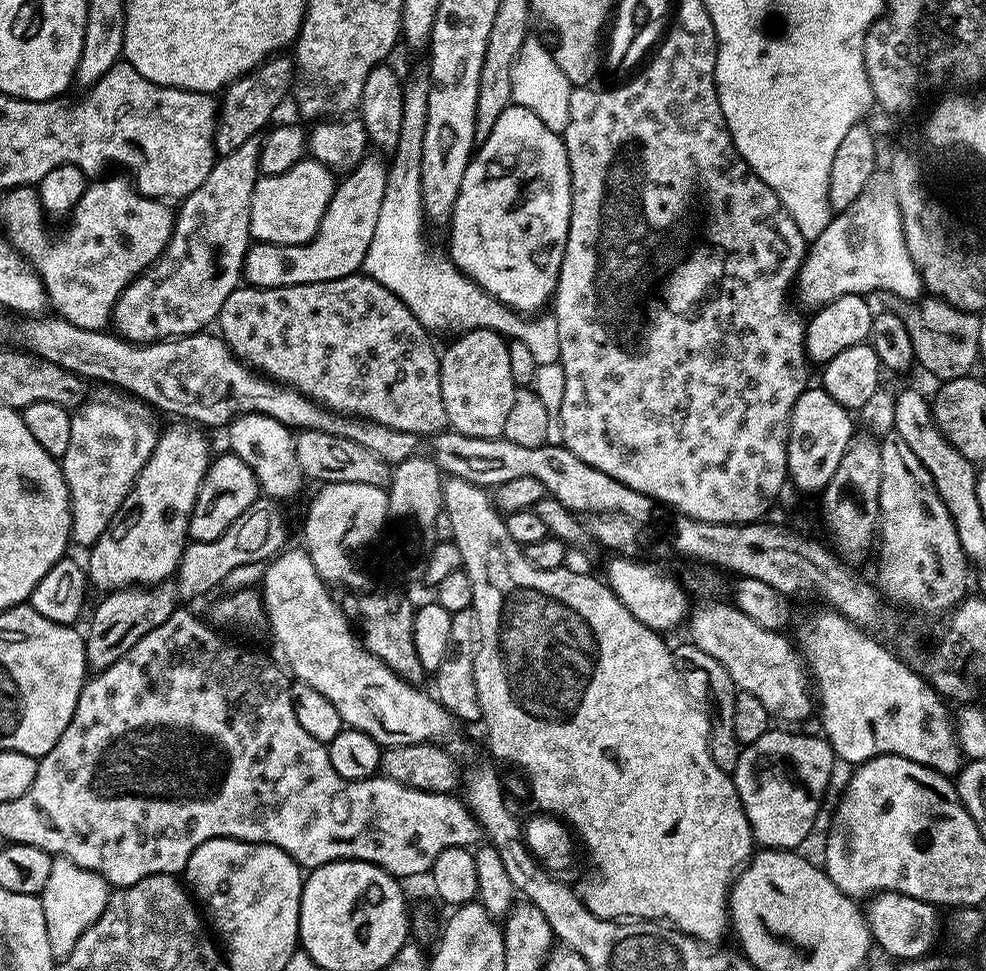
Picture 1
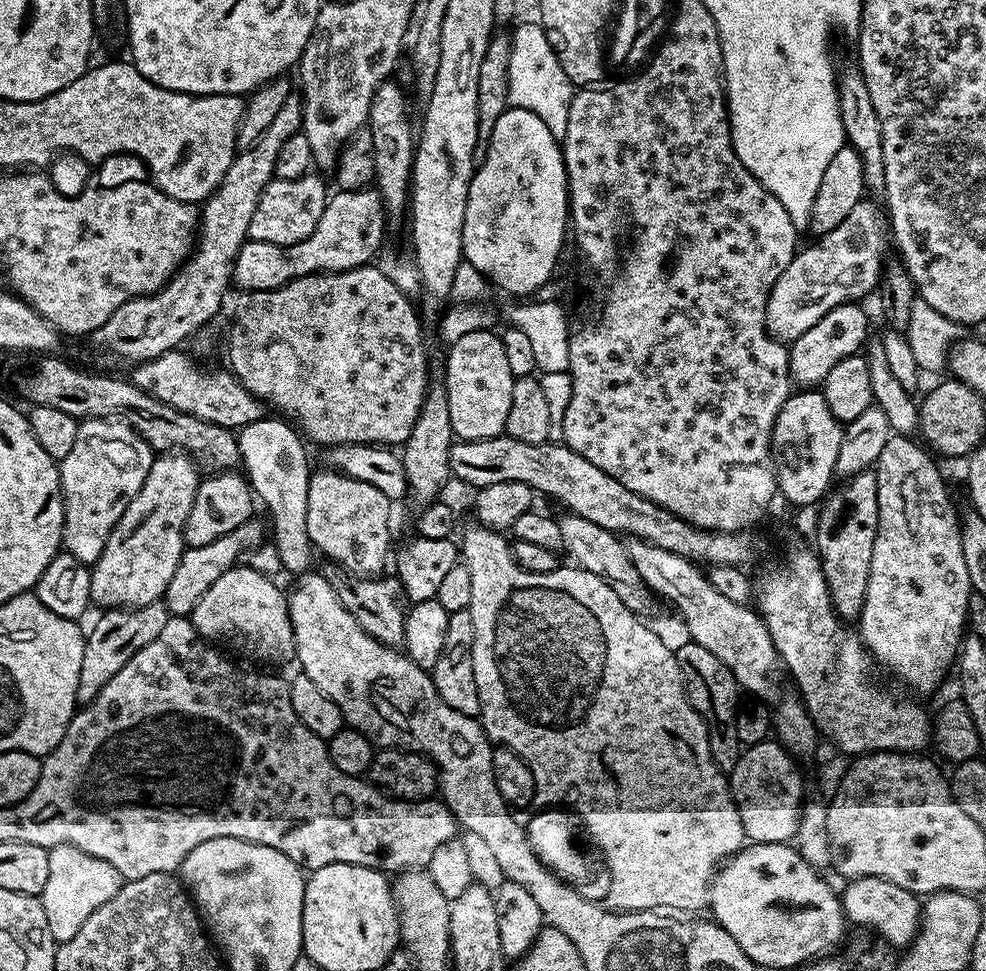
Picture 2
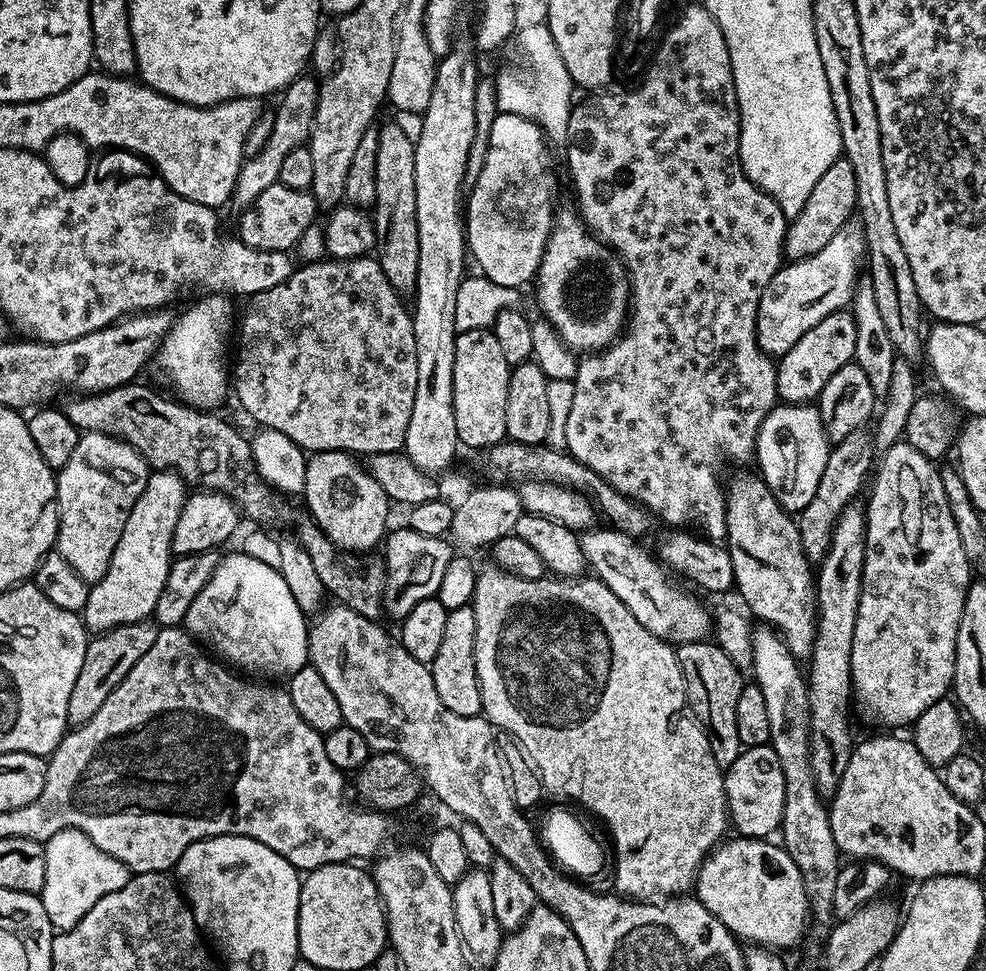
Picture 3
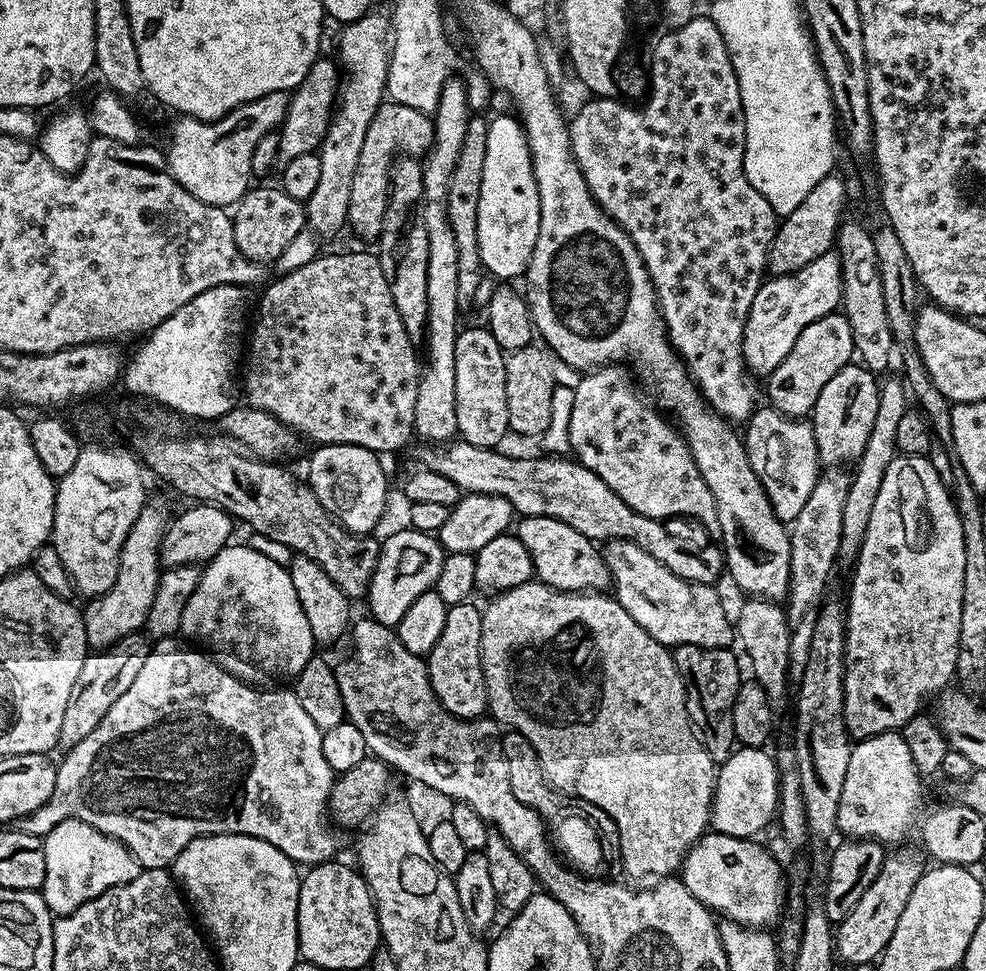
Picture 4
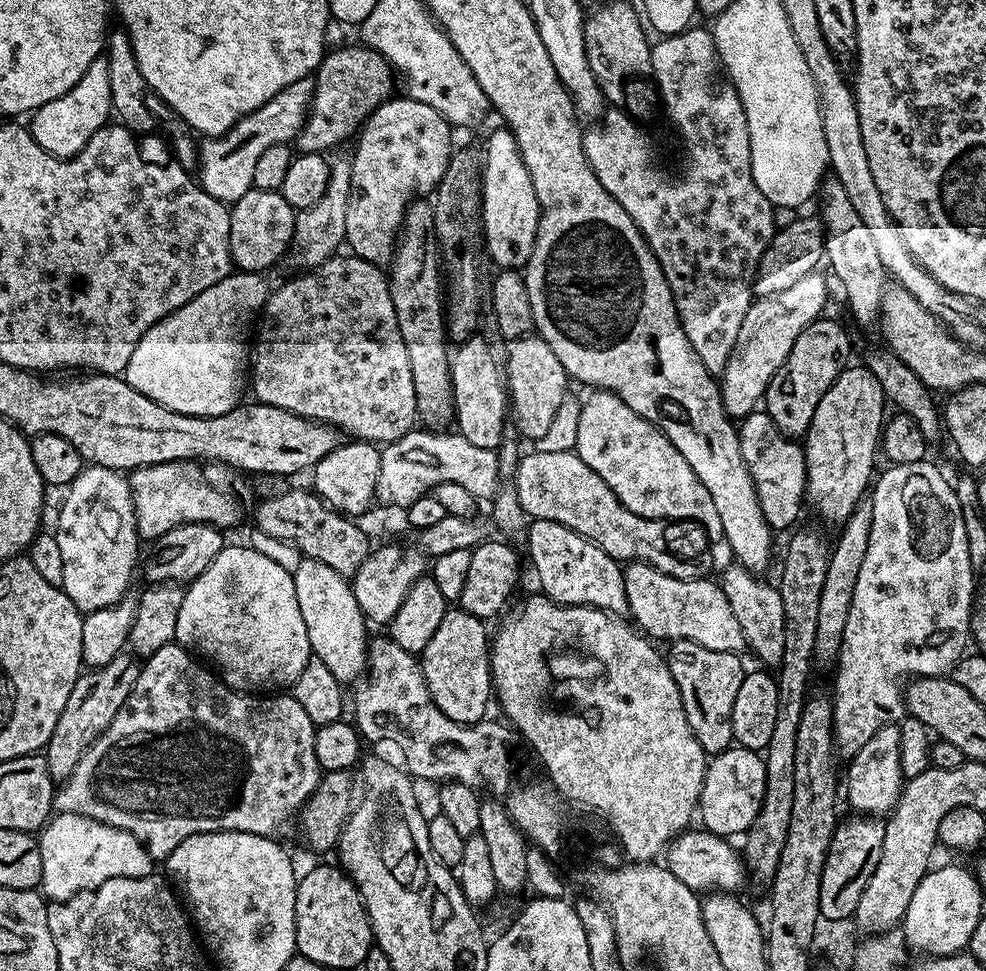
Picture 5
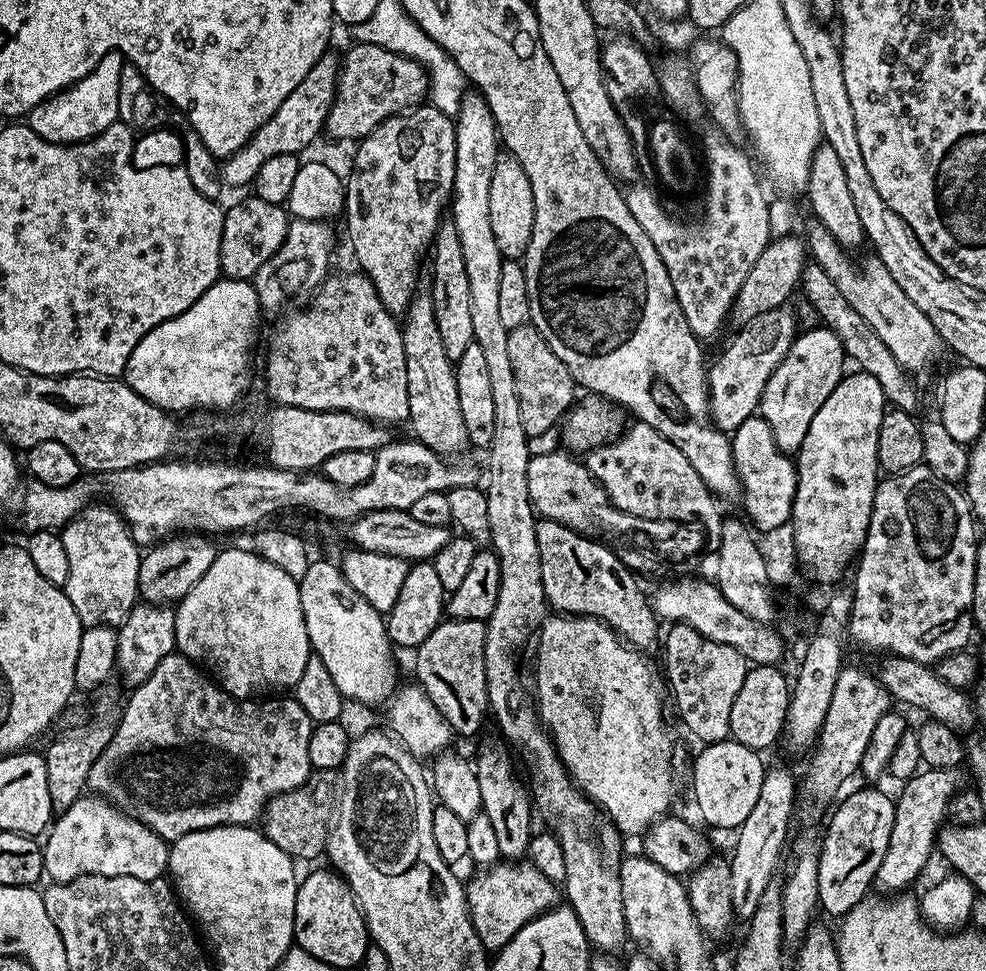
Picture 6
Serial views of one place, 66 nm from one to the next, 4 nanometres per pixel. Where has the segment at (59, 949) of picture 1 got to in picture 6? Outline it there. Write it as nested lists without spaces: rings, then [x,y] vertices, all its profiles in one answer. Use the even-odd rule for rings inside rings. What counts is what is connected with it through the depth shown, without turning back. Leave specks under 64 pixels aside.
[[[81,798],[70,806],[70,810],[59,813],[54,823],[47,829],[48,841],[43,841],[44,871],[47,879],[53,884],[65,884],[74,878],[83,876],[129,876],[143,880],[159,880],[168,870],[169,845],[154,830],[142,822],[124,815],[103,798]]]

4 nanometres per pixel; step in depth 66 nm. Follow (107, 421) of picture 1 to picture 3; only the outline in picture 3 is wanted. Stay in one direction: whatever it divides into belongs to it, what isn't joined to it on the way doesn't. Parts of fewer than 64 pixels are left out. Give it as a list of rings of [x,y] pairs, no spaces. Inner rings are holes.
[[[104,432],[83,433],[70,462],[59,469],[56,476],[59,530],[54,546],[90,586],[105,576],[127,516],[149,475],[148,464],[125,440]]]

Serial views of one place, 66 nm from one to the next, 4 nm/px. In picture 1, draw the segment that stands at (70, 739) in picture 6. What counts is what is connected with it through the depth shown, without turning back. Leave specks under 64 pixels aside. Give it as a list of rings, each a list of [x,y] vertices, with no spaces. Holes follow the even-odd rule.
[[[165,582],[151,586],[130,587],[107,593],[104,600],[92,612],[92,621],[88,624],[88,632],[84,636],[84,649],[89,669],[109,668],[134,642],[146,638],[150,630],[162,626],[170,618],[170,614],[178,611],[178,593],[175,583]]]

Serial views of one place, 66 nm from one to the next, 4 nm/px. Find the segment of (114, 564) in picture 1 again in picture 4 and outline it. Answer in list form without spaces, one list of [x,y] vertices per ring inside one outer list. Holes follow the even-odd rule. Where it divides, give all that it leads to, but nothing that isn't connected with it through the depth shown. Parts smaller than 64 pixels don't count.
[[[148,502],[139,512],[122,546],[116,582],[103,595],[89,599],[88,606],[83,607],[83,628],[86,630],[89,649],[100,651],[108,648],[122,637],[133,635],[145,627],[162,571],[160,546],[167,521],[168,513],[160,502]]]

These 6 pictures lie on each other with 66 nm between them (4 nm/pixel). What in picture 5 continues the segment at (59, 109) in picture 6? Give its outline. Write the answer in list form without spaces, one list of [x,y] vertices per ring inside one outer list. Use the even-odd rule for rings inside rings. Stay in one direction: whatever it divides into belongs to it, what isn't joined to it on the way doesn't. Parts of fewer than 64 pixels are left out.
[[[101,58],[90,62],[86,74],[78,78],[78,82],[66,94],[54,98],[54,102],[46,102],[35,112],[31,113],[30,131],[34,142],[42,146],[52,156],[57,156],[63,160],[69,160],[72,156],[77,156],[102,130],[105,124],[109,123],[113,115],[112,99],[110,98],[110,66],[107,59]]]

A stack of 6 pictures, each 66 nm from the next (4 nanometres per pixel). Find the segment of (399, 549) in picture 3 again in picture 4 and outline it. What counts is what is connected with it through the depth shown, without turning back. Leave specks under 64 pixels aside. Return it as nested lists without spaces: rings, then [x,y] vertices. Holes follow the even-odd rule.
[[[409,526],[403,528],[401,532],[392,532],[388,537],[383,537],[378,566],[374,566],[366,597],[368,608],[372,611],[369,612],[371,619],[390,629],[397,627],[406,610],[410,609],[422,594],[435,589],[446,555],[435,535],[419,532]]]

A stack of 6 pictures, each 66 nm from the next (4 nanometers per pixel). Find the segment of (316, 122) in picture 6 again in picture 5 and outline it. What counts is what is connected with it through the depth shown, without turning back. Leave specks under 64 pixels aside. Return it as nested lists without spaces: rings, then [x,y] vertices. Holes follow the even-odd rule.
[[[311,79],[299,80],[274,94],[270,102],[266,102],[258,110],[247,112],[230,131],[223,136],[205,139],[198,148],[198,183],[214,198],[231,206],[242,194],[252,187],[254,162],[262,158],[262,153],[270,150],[270,146],[279,144],[291,145],[302,130],[304,119],[312,107]]]

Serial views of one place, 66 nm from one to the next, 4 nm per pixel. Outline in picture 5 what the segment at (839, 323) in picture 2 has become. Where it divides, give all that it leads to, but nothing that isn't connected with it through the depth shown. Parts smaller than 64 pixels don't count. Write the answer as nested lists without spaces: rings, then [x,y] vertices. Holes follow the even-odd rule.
[[[827,318],[814,321],[806,326],[806,330],[802,330],[802,334],[798,334],[786,362],[782,362],[774,378],[770,378],[762,401],[768,417],[785,436],[800,438],[807,433],[808,427],[812,425],[814,410],[818,410],[818,402],[822,402],[826,390],[830,390],[842,371],[840,356],[846,355],[851,348],[847,330],[839,328]]]

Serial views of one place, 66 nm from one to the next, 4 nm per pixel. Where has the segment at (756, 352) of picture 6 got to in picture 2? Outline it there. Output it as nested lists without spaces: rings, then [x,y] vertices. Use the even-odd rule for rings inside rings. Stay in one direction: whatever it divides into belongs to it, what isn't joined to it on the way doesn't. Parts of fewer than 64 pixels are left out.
[[[868,198],[859,200],[854,210],[850,210],[850,215],[842,218],[840,225],[834,226],[834,230],[830,230],[825,236],[812,242],[816,244],[810,245],[809,248],[801,247],[790,262],[790,266],[782,270],[778,282],[774,282],[774,290],[770,292],[766,310],[766,326],[771,336],[781,342],[796,340],[802,334],[806,334],[806,330],[810,330],[814,320],[834,310],[834,306],[838,306],[842,301],[851,301],[853,299],[852,276],[860,288],[875,289],[879,285],[882,275],[880,259],[884,256],[884,236],[886,240],[886,220],[882,215],[881,205],[879,208],[878,205],[871,204],[870,200]]]

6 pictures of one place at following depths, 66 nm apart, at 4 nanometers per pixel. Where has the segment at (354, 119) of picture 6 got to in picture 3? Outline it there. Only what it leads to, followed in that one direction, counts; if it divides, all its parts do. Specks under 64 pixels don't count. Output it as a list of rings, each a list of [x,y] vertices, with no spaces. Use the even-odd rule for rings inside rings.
[[[301,74],[279,93],[280,105],[275,105],[276,117],[272,123],[270,138],[266,138],[266,146],[258,155],[247,157],[244,165],[240,167],[238,182],[234,186],[231,199],[233,205],[237,204],[237,209],[249,208],[254,198],[258,198],[262,190],[266,190],[266,186],[277,183],[282,162],[290,155],[290,150],[298,150],[307,145],[308,137],[312,134],[312,119],[316,113],[316,86],[317,83],[311,75]]]

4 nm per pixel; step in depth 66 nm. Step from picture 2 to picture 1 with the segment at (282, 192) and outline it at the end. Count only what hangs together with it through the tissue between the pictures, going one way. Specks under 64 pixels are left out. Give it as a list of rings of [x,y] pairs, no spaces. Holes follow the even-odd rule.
[[[311,158],[299,160],[286,174],[261,175],[254,186],[254,198],[250,198],[252,240],[262,244],[304,244],[312,240],[322,222],[322,214],[326,214],[326,206],[330,206],[330,198],[336,193],[337,183],[332,169]]]

